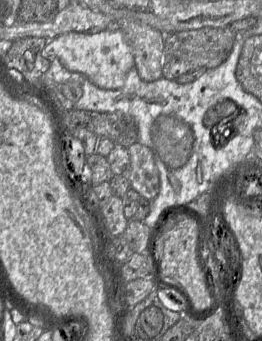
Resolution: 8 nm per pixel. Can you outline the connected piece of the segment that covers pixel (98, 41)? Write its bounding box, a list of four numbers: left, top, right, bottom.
[42,27,135,90]

